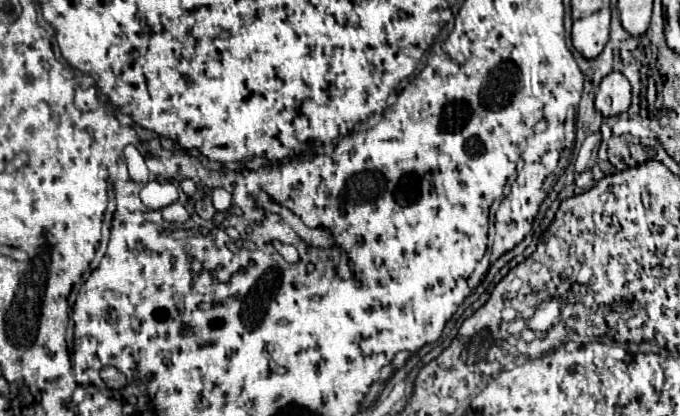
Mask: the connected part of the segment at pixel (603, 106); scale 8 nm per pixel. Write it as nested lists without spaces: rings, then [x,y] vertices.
[[[610,72],[602,78],[596,92],[596,110],[602,116],[616,116],[628,110],[630,106],[630,82],[622,72]]]

